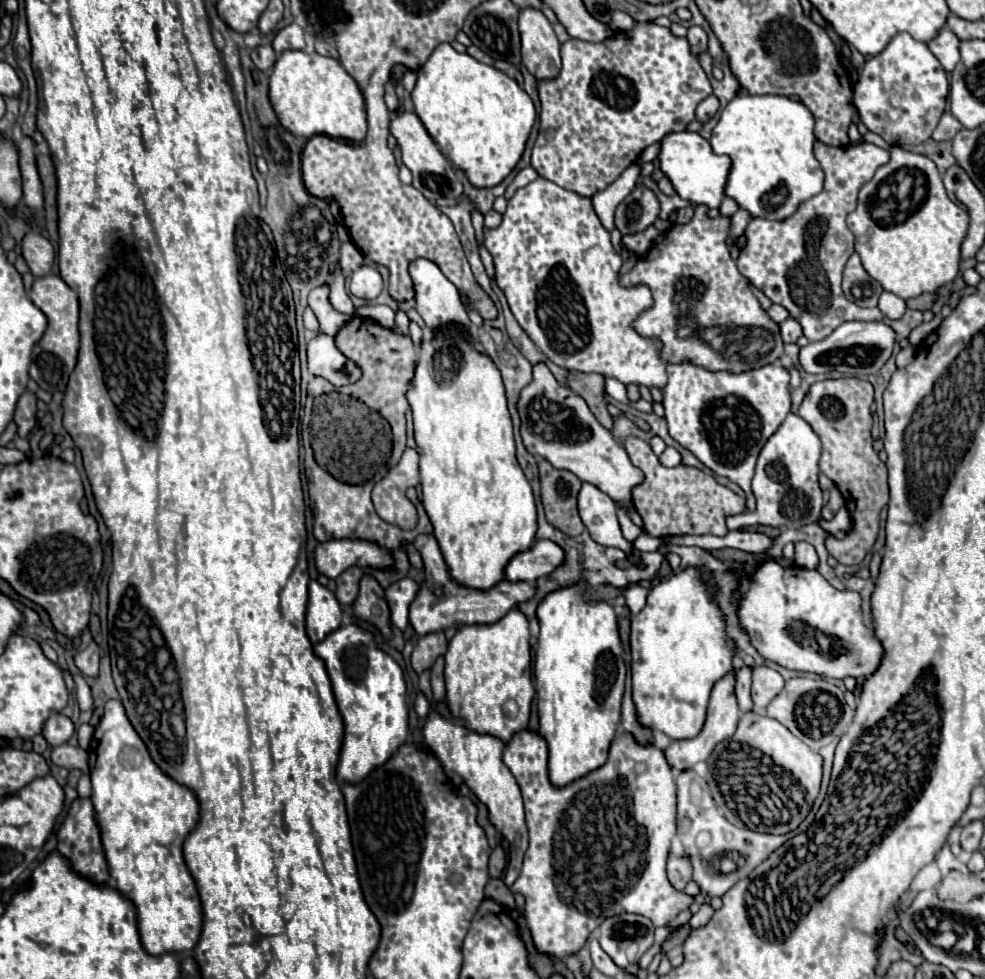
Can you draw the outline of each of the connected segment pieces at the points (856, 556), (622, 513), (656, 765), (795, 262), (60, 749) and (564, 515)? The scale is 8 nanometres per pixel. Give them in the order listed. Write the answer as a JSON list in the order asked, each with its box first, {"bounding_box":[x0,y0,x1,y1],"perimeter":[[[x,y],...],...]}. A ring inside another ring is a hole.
[{"bounding_box":[799,378,889,564],"perimeter":[[[837,378],[815,382],[799,406],[799,416],[815,430],[823,444],[819,468],[835,482],[853,518],[853,530],[847,538],[837,540],[835,536],[829,536],[827,540],[827,552],[841,564],[859,564],[873,548],[879,530],[879,512],[889,502],[887,470],[873,450],[871,404],[873,386],[867,380]]]},{"bounding_box":[617,506,641,542],"perimeter":[[[617,506],[617,516],[619,516],[619,524],[621,524],[621,530],[623,530],[625,538],[633,542],[633,540],[641,534],[641,528],[637,528],[637,526],[631,522],[625,506]]]},{"bounding_box":[503,730,693,960],"perimeter":[[[521,730],[505,746],[503,762],[521,788],[529,828],[529,848],[523,868],[509,890],[525,898],[525,922],[539,954],[555,960],[577,954],[605,916],[629,912],[649,918],[655,926],[665,926],[681,910],[691,906],[693,898],[685,892],[677,894],[669,886],[665,872],[671,838],[675,836],[675,776],[663,750],[639,746],[623,732],[613,740],[605,766],[569,786],[555,788],[547,776],[547,742],[535,732]],[[591,906],[599,906],[599,914],[593,914]]]},{"bounding_box":[737,142,889,342],"perimeter":[[[815,142],[815,158],[819,160],[823,172],[825,172],[825,188],[821,194],[813,196],[811,200],[803,202],[797,210],[797,214],[793,214],[793,218],[787,218],[783,222],[773,222],[773,220],[765,220],[765,218],[753,218],[745,230],[745,238],[747,244],[743,246],[739,258],[737,258],[737,268],[739,272],[759,290],[763,290],[763,294],[789,310],[789,316],[795,318],[801,328],[803,334],[815,342],[815,340],[823,340],[827,338],[837,326],[841,326],[843,322],[849,320],[883,320],[883,314],[879,308],[859,308],[857,304],[849,302],[843,296],[841,290],[841,274],[843,268],[849,260],[849,256],[855,252],[853,250],[853,234],[849,232],[845,218],[849,212],[855,210],[857,206],[857,194],[859,188],[869,182],[875,174],[875,170],[883,164],[889,162],[889,152],[875,146],[875,144],[861,144],[861,146],[845,146],[845,148],[833,148],[827,146],[823,142]]]},{"bounding_box":[51,744,89,774],"perimeter":[[[61,744],[61,746],[57,746],[57,748],[53,750],[51,760],[53,760],[53,764],[63,766],[63,768],[67,768],[67,770],[77,768],[77,770],[81,770],[83,774],[89,774],[89,756],[87,756],[87,750],[83,750],[83,748],[79,748],[79,746]]]},{"bounding_box":[539,460,585,536],"perimeter":[[[539,460],[539,478],[547,522],[567,536],[581,534],[585,530],[577,514],[577,492],[581,480],[567,470],[553,468],[547,460]]]}]

